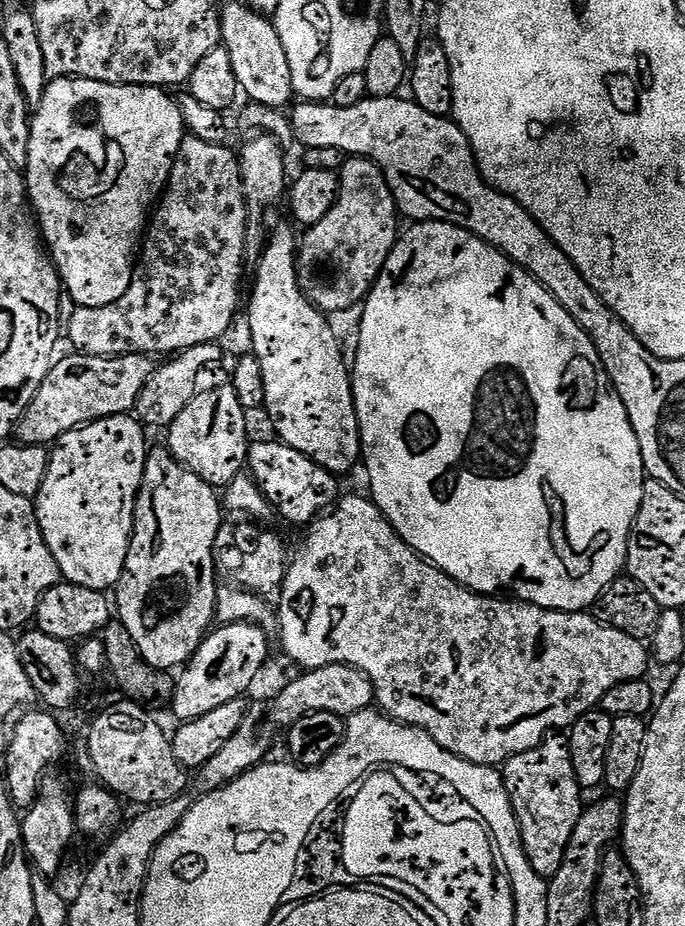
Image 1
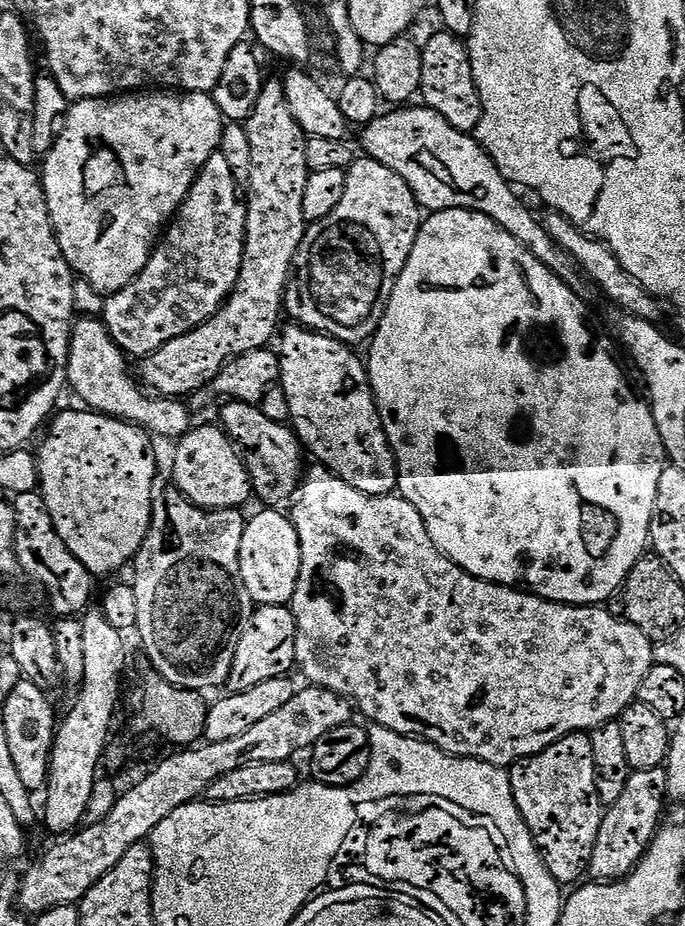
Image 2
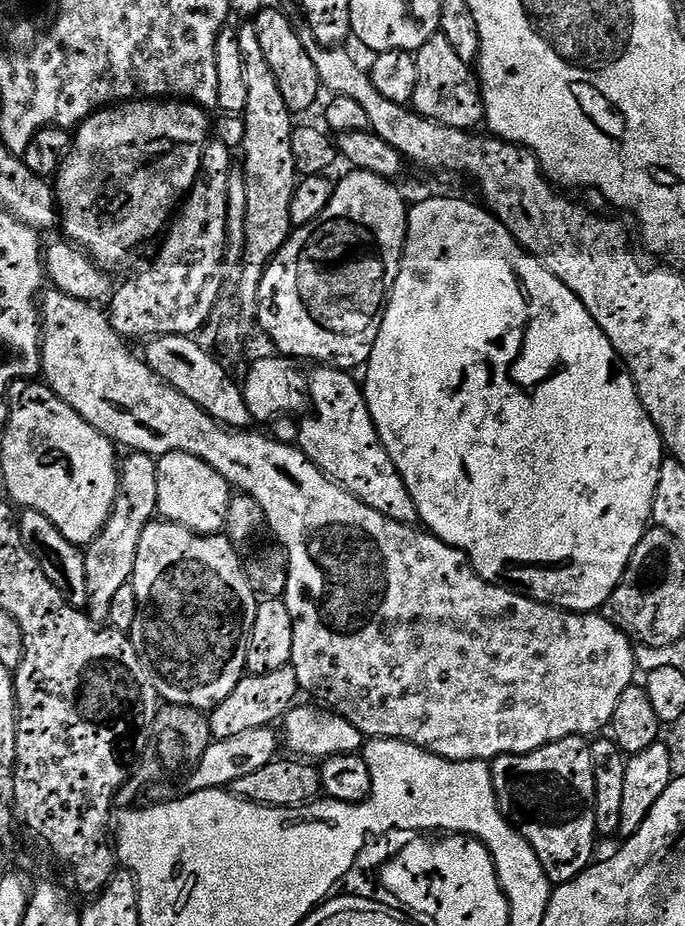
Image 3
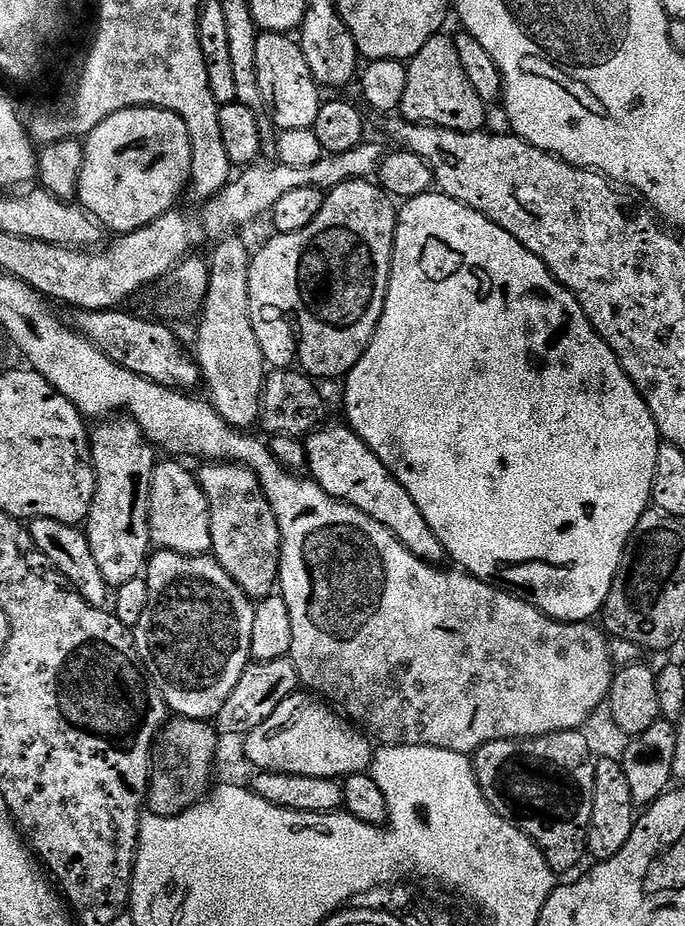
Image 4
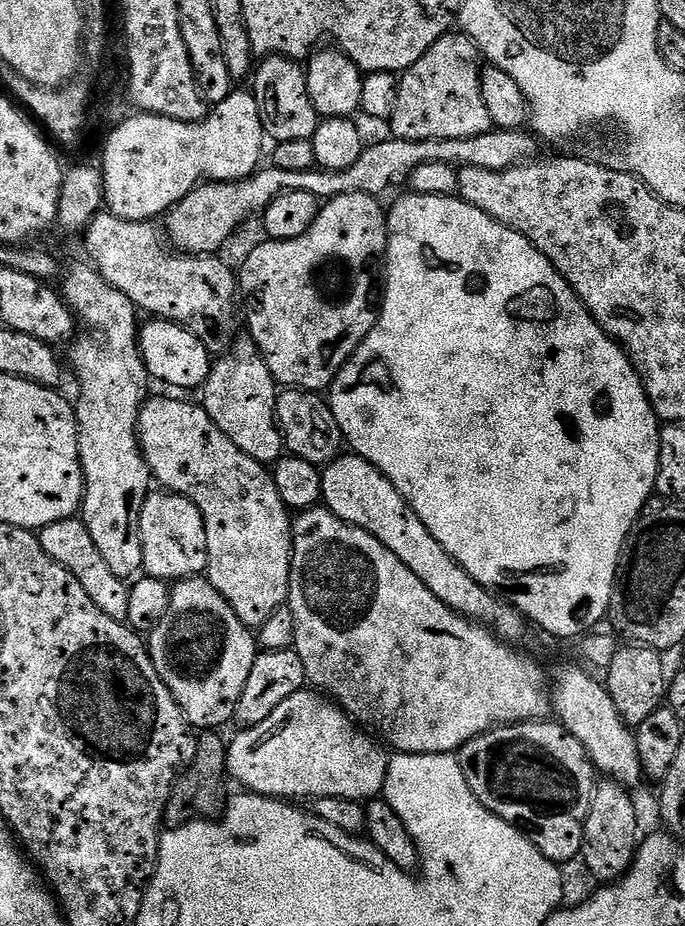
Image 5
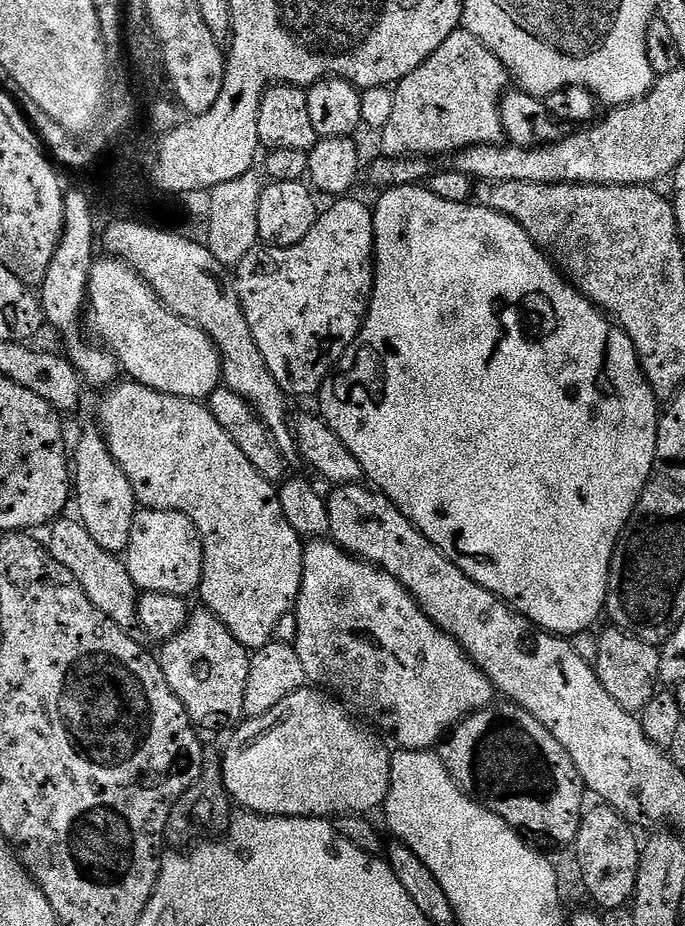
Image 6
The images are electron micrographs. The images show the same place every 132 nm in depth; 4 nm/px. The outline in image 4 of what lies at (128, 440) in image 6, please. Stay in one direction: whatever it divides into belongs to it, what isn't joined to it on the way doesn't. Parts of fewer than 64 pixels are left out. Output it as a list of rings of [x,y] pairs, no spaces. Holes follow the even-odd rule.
[[[208,462],[203,467],[198,479],[210,506],[211,555],[249,600],[259,602],[277,591],[280,578],[280,531],[274,510],[249,468],[235,462]]]

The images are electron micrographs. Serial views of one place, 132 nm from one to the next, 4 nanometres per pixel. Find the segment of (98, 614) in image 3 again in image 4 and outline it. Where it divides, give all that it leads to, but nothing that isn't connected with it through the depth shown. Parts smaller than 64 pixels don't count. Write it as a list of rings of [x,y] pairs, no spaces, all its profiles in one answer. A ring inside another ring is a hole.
[[[104,418],[90,432],[92,468],[96,472],[96,493],[88,511],[86,531],[90,554],[102,570],[109,589],[126,586],[145,571],[153,547],[148,525],[148,503],[152,472],[158,463],[153,445],[130,418]]]

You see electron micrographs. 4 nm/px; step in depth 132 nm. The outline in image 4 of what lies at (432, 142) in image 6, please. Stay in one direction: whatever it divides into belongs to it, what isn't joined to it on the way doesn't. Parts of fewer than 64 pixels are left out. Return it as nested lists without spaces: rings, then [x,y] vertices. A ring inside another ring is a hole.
[[[444,35],[432,36],[430,42],[426,42],[426,46],[422,46],[422,50],[417,56],[407,61],[408,77],[406,78],[405,93],[402,94],[398,109],[399,115],[412,124],[435,124],[437,128],[449,128],[455,132],[479,132],[485,127],[484,110],[486,110],[486,104],[475,93],[466,76],[453,37]]]

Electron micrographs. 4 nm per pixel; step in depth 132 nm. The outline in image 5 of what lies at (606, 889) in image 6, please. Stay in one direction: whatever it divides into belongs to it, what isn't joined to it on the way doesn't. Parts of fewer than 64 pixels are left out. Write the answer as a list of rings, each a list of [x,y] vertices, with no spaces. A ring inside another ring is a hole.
[[[611,778],[601,779],[592,789],[590,814],[586,818],[586,826],[584,827],[582,857],[590,870],[590,874],[593,875],[597,882],[615,882],[619,880],[620,877],[625,876],[628,872],[628,868],[636,856],[636,849],[638,847],[636,831],[640,828],[640,820],[636,817],[636,804],[632,801],[632,796],[628,792],[631,791],[625,785],[619,784],[617,780]]]

